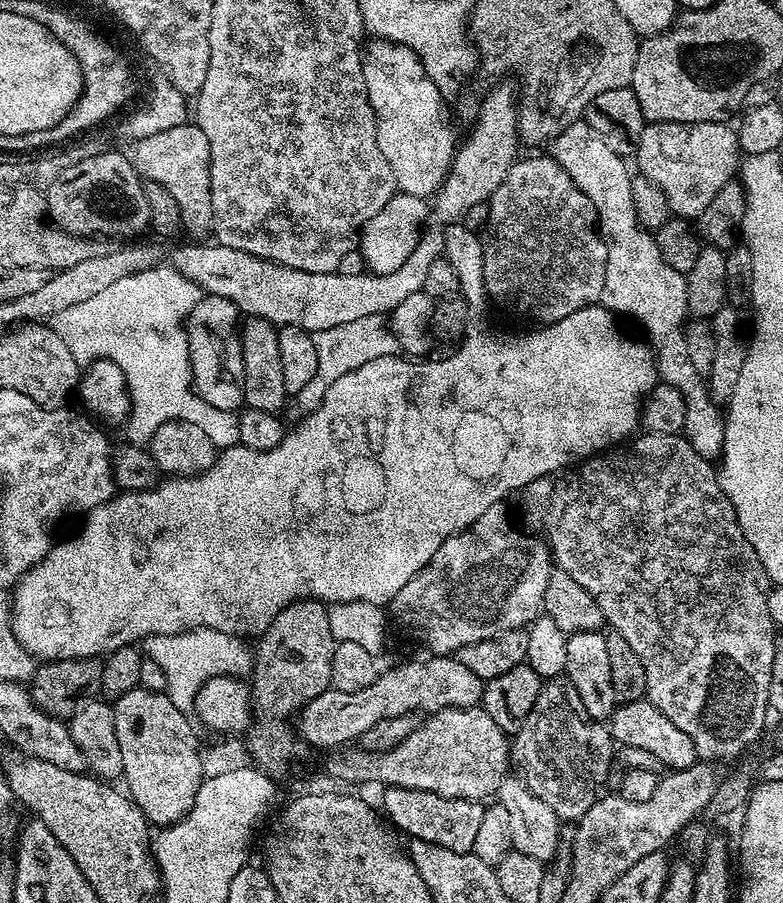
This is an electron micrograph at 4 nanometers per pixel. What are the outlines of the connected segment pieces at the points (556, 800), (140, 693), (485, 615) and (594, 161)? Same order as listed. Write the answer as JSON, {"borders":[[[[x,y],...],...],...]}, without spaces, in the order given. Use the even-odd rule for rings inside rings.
{"borders":[[[[556,678],[541,687],[534,710],[510,744],[510,760],[520,779],[564,822],[579,820],[598,798],[587,756],[589,725],[578,690],[567,679]]],[[[139,686],[115,697],[112,713],[114,731],[118,734],[118,747],[122,749],[122,780],[128,783],[127,795],[140,807],[149,825],[167,826],[181,820],[194,806],[194,798],[198,794],[202,779],[199,762],[201,743],[196,742],[193,721],[187,720],[186,712],[171,701],[167,692],[155,692]]],[[[503,503],[490,506],[482,518],[475,520],[470,527],[446,538],[438,546],[438,554],[398,594],[394,594],[390,605],[390,616],[412,640],[417,640],[432,654],[454,654],[470,642],[482,642],[482,638],[494,638],[506,630],[527,629],[528,625],[541,615],[546,594],[546,578],[550,578],[554,567],[552,553],[539,535],[529,534],[519,527],[512,528],[504,513]]],[[[577,122],[566,126],[562,134],[554,137],[550,142],[551,148],[551,159],[560,163],[562,170],[570,174],[572,181],[596,207],[600,237],[604,239],[606,246],[606,282],[602,282],[600,304],[608,311],[616,313],[617,317],[629,316],[644,327],[644,332],[648,335],[646,344],[652,353],[652,359],[656,362],[657,377],[663,383],[674,386],[684,395],[686,402],[686,422],[682,433],[684,439],[690,442],[690,446],[694,446],[694,450],[698,450],[698,454],[702,454],[707,460],[715,461],[724,449],[724,416],[721,409],[720,412],[716,409],[717,401],[708,393],[705,377],[700,376],[698,370],[694,370],[690,362],[690,354],[686,351],[684,327],[690,316],[686,298],[687,275],[670,267],[666,258],[662,258],[662,253],[658,250],[655,235],[638,222],[638,214],[634,214],[634,198],[630,195],[633,173],[628,172],[627,166],[624,165],[627,164],[625,157],[615,152],[608,141],[598,135],[587,122]]]]}

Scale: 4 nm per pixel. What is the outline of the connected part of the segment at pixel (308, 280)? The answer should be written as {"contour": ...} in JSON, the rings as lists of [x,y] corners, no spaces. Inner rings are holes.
{"contour":[[[500,84],[480,106],[480,117],[472,128],[468,137],[463,137],[462,143],[457,147],[456,154],[452,158],[452,169],[446,174],[442,186],[436,191],[431,201],[429,216],[425,221],[418,242],[410,257],[402,262],[397,270],[390,274],[373,272],[359,272],[354,276],[344,276],[338,271],[326,274],[313,274],[310,271],[294,270],[290,266],[275,264],[269,260],[258,258],[254,254],[246,254],[246,250],[230,250],[230,246],[222,246],[215,242],[188,242],[181,248],[172,252],[171,267],[179,270],[190,282],[200,287],[201,293],[218,298],[226,298],[234,302],[234,306],[240,309],[245,317],[266,319],[275,326],[298,326],[308,332],[316,332],[332,326],[347,324],[357,318],[370,315],[390,314],[399,303],[410,295],[423,291],[427,273],[432,262],[443,257],[445,248],[445,232],[451,224],[463,221],[466,210],[491,200],[494,190],[502,184],[506,174],[512,169],[512,165],[518,159],[516,144],[518,145],[518,133],[516,131],[516,114],[518,111],[518,96],[508,84]]]}

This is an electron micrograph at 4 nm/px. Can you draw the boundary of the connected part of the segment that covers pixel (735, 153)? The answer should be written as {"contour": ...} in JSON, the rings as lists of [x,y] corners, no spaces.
{"contour":[[[678,122],[645,123],[642,138],[638,138],[638,146],[634,163],[637,164],[639,175],[650,178],[666,194],[666,202],[670,202],[673,213],[685,218],[695,218],[710,206],[714,194],[722,190],[729,180],[737,175],[742,163],[740,143],[736,137],[735,127],[724,122],[702,122],[701,124],[679,124]]]}

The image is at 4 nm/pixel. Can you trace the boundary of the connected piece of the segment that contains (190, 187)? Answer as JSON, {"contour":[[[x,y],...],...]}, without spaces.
{"contour":[[[189,122],[182,126],[174,126],[170,130],[161,130],[159,134],[150,134],[150,138],[142,138],[131,145],[130,159],[137,172],[144,180],[158,182],[158,186],[163,186],[174,202],[178,202],[178,210],[182,214],[184,223],[183,231],[189,232],[189,237],[204,238],[212,232],[212,219],[214,218],[214,206],[212,205],[212,195],[210,194],[210,142],[206,142],[206,134],[195,122]]]}

